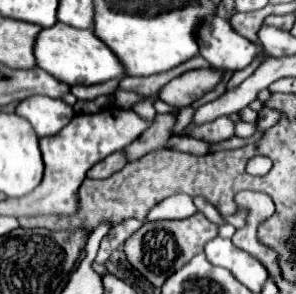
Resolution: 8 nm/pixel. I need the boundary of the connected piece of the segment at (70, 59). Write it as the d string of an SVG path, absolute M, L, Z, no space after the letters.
M56 22L54 26L42 30L38 34L38 40L34 44L34 58L36 66L52 74L54 78L74 86L74 84L100 84L110 78L122 78L124 68L120 60L112 54L112 50L96 38L92 30L76 30L62 22Z

